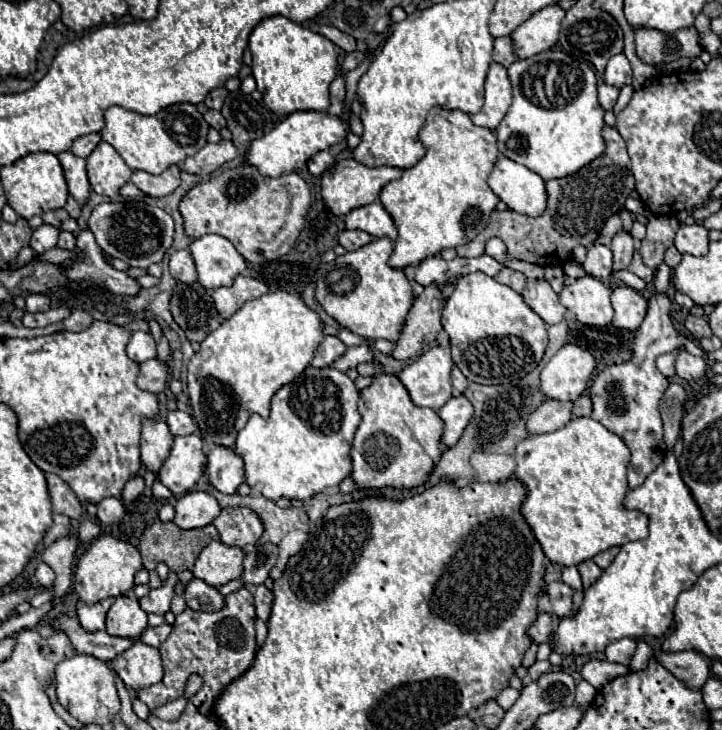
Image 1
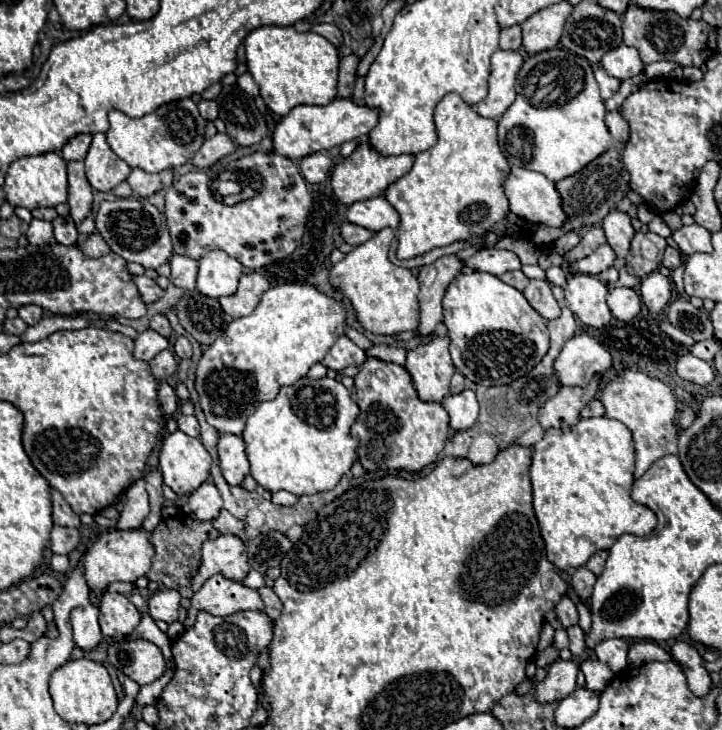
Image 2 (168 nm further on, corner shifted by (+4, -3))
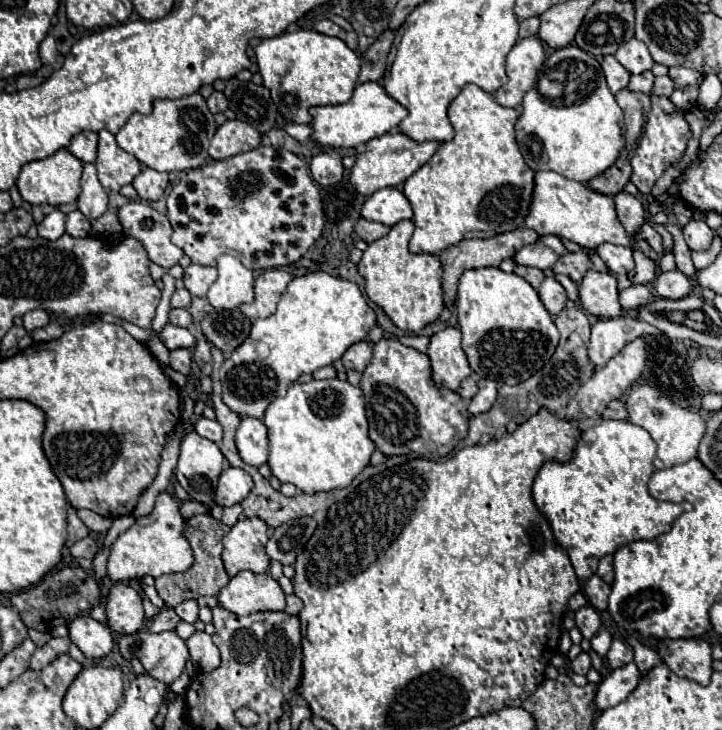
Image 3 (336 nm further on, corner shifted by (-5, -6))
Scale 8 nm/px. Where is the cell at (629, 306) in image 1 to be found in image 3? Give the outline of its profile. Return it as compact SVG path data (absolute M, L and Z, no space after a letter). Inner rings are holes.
M633 284L627 290L619 292L619 302L621 302L623 310L633 310L633 312L643 308L645 304L649 304L651 298L653 298L653 294L649 292L649 288L641 286L641 284Z

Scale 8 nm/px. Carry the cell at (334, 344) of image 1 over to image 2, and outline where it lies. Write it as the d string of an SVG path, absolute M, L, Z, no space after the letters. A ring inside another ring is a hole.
M346 335L338 337L338 341L332 345L332 349L328 351L328 357L324 357L324 365L328 369L340 371L348 365L356 365L360 367L366 361L366 351L360 349L358 345L354 345Z

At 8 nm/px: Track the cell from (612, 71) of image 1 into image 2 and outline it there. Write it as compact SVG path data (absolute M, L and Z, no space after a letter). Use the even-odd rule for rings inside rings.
M624 43L620 47L610 49L608 53L604 53L602 67L608 73L612 73L612 77L618 77L620 81L630 79L630 77L644 71L644 63L642 63L638 51L634 47L624 45Z

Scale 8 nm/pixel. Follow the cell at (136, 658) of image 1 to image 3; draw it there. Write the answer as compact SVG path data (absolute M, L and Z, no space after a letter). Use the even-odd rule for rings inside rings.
M175 632L127 634L119 636L117 644L125 660L137 658L149 676L161 680L167 686L181 676L189 656L185 642Z

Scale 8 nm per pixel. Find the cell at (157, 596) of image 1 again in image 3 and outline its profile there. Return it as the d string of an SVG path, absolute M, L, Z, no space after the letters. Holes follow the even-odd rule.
M185 600L179 606L175 606L173 610L177 612L177 616L183 622L189 622L189 624L195 624L197 622L197 602L195 600Z

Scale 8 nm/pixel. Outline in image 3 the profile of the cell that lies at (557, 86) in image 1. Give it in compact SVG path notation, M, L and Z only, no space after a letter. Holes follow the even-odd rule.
M565 46L547 56L543 70L553 70L545 76L577 76L567 80L563 96L551 98L531 88L521 104L521 114L515 122L515 140L529 168L553 170L569 180L589 182L605 172L625 146L623 112L609 92L599 62L577 46Z

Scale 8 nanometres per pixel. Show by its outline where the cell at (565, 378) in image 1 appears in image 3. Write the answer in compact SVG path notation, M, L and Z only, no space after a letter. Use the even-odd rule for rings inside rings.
M619 316L611 320L597 320L591 328L591 340L589 340L589 362L595 368L601 368L629 344L629 340L635 340L641 334L657 334L663 336L663 332L657 332L647 322L633 320L629 316Z

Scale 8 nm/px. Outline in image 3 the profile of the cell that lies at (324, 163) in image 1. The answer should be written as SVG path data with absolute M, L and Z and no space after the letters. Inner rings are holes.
M321 152L311 158L311 176L321 186L337 184L343 178L341 158L329 152Z

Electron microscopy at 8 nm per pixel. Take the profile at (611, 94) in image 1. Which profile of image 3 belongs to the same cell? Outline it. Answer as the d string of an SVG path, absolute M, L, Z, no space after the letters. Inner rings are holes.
M605 56L601 62L601 68L603 68L603 74L607 78L611 94L617 94L621 88L627 88L629 72L613 56Z

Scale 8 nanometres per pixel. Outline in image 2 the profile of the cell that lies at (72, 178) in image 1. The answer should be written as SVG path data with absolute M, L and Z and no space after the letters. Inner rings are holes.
M70 161L68 163L68 205L70 215L76 223L80 223L92 209L92 187L84 175L84 163L82 161Z

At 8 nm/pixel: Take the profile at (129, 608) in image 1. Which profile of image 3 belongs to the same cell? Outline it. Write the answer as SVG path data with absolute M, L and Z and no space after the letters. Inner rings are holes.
M117 582L107 596L107 618L117 634L135 634L143 628L141 596L127 584Z

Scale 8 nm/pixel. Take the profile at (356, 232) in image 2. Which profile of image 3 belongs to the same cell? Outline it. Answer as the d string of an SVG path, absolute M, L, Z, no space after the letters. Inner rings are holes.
M359 218L357 224L355 224L355 232L357 232L357 236L359 236L363 242L371 244L371 242L383 238L383 236L389 232L389 226L377 224L377 222L367 222L367 220Z

